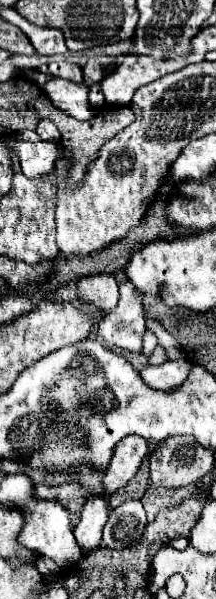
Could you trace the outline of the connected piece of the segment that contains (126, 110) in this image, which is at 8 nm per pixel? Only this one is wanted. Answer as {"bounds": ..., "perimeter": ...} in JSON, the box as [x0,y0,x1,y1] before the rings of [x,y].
{"bounds":[29,92,135,184],"perimeter":[[[41,92],[39,96],[35,96],[35,98],[29,102],[29,110],[33,110],[33,112],[39,116],[39,120],[51,120],[51,122],[57,126],[57,130],[61,132],[59,144],[61,144],[63,148],[69,148],[69,150],[71,150],[69,176],[73,178],[75,184],[79,184],[79,182],[83,180],[83,176],[85,176],[89,164],[99,156],[101,146],[103,146],[105,142],[109,142],[117,132],[121,132],[121,128],[127,128],[127,126],[135,120],[135,114],[131,112],[129,106],[105,106],[105,108],[97,110],[91,120],[81,122],[81,120],[75,120],[73,116],[65,114],[63,110],[55,108],[53,102],[49,100],[49,96],[47,96],[45,92]]]}

